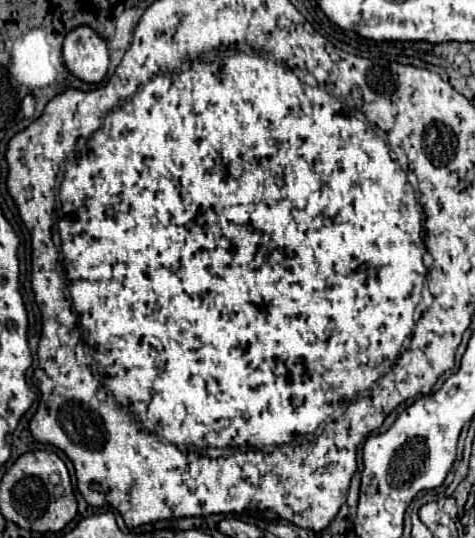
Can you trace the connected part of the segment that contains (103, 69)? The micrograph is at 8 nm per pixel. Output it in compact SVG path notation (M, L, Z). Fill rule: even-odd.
M77 27L63 41L63 65L85 83L101 83L107 75L107 43L89 27Z

